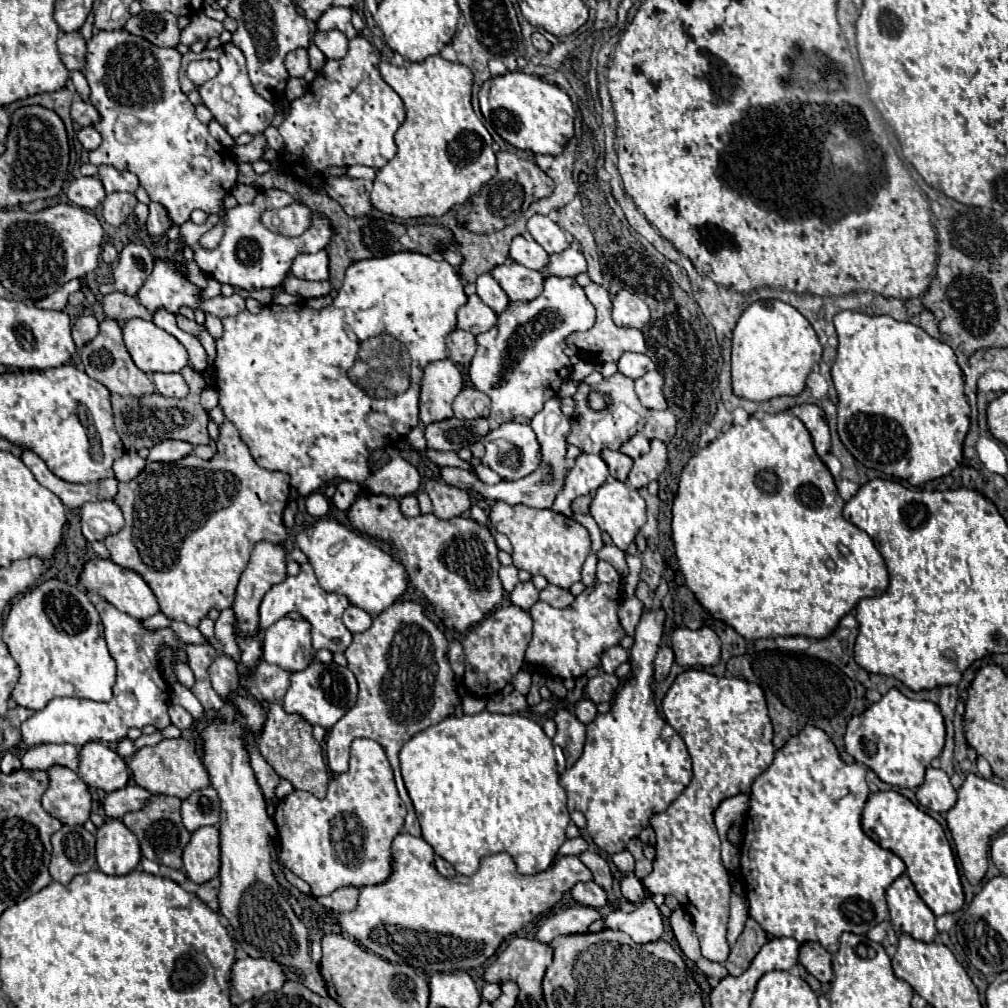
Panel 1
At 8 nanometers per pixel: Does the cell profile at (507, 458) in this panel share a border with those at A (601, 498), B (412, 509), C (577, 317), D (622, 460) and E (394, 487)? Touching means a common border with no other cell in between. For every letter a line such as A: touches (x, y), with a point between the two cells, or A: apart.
A: apart
B: apart
C: touches (511, 420)
D: apart
E: apart

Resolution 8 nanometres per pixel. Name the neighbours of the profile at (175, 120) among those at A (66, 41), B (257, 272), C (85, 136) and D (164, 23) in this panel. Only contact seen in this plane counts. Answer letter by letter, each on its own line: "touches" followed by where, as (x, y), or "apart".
A: touches (85, 56)
B: touches (216, 215)
C: touches (101, 138)
D: touches (147, 39)

